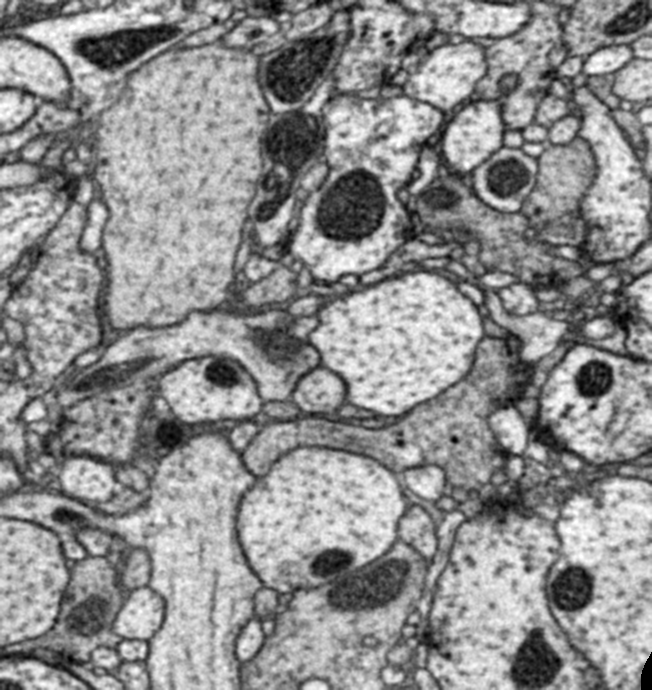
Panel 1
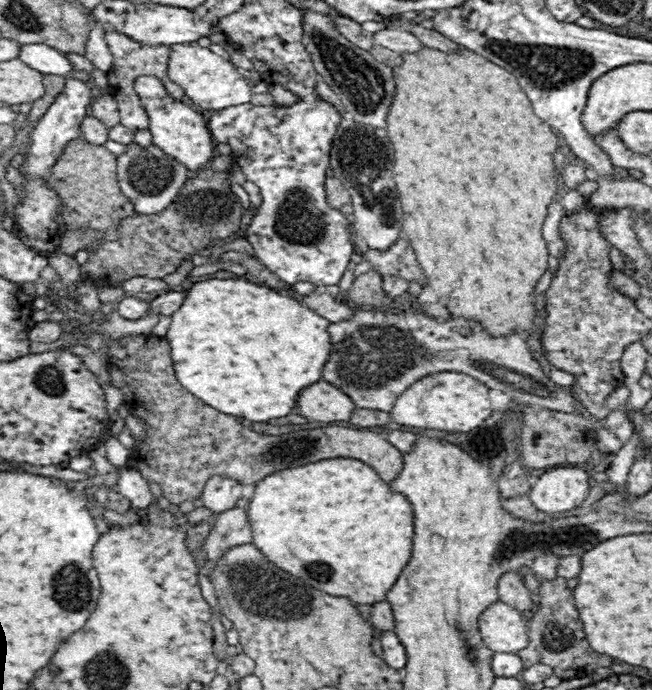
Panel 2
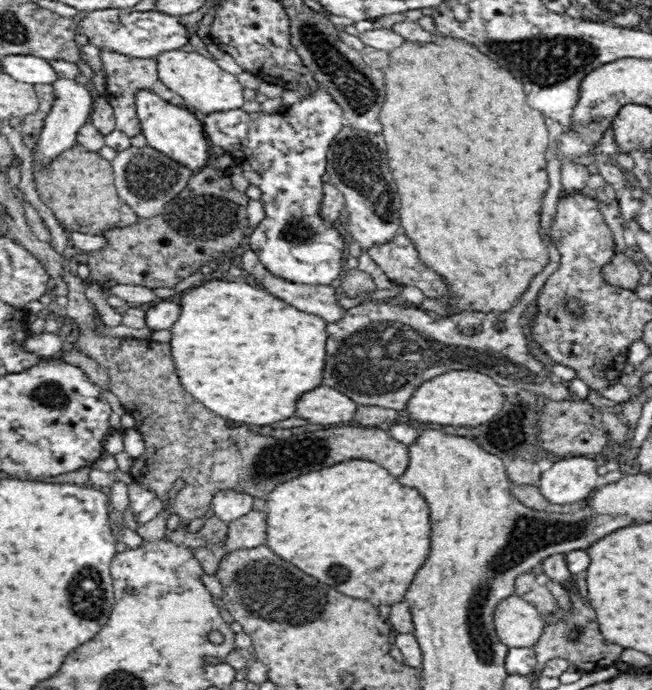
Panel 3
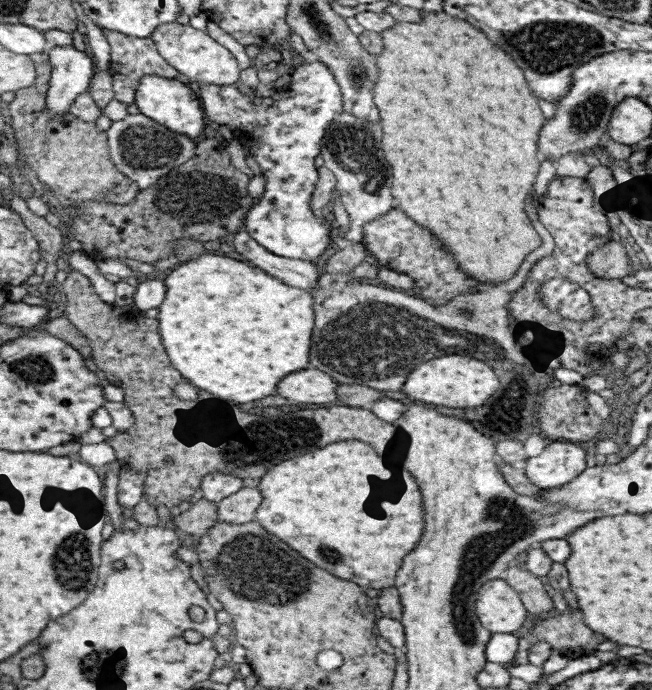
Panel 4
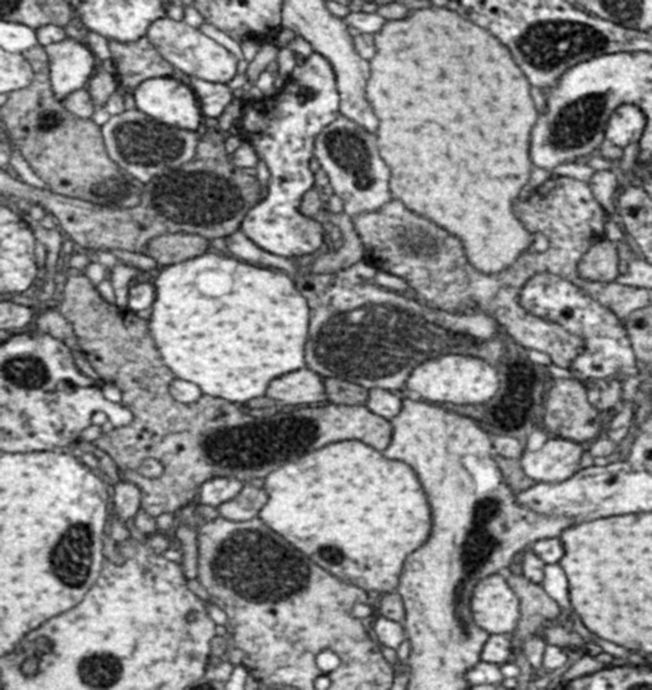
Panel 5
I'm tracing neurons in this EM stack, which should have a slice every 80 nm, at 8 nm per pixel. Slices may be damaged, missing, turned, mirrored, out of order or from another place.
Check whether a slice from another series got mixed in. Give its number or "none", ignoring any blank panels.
none

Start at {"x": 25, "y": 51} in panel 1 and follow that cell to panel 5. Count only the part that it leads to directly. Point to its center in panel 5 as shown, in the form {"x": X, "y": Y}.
{"x": 577, "y": 110}

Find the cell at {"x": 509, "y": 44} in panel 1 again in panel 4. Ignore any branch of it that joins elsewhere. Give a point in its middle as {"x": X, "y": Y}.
{"x": 131, "y": 59}

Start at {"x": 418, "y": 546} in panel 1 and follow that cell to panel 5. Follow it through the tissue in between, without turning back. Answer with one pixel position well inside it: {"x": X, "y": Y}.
{"x": 251, "y": 499}

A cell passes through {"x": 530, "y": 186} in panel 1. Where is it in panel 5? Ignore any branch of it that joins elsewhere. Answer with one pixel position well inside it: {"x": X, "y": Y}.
{"x": 141, "y": 146}

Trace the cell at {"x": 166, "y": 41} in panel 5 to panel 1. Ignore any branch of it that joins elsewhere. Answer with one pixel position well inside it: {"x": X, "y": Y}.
{"x": 447, "y": 80}

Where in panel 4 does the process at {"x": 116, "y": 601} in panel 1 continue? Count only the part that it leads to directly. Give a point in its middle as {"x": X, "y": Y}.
{"x": 567, "y": 632}

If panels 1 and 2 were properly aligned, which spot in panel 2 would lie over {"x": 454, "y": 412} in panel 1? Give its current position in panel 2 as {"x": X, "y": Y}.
{"x": 197, "y": 418}

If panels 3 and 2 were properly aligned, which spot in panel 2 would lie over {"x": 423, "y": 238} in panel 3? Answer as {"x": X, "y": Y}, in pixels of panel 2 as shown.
{"x": 420, "y": 239}

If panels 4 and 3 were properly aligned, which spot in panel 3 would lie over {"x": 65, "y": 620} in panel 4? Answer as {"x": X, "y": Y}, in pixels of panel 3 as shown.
{"x": 80, "y": 647}

